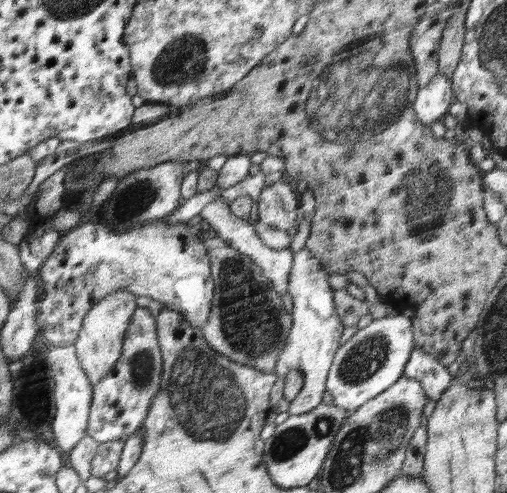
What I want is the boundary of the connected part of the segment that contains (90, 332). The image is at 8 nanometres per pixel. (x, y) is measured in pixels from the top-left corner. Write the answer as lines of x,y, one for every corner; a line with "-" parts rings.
120,289
100,299
85,318
85,326
77,340
77,351
82,366
89,374
92,385
108,374
120,356
126,329
136,310
136,295

